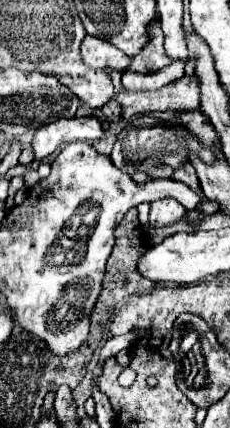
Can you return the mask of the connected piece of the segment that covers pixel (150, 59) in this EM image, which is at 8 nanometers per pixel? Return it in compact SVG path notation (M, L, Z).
M153 19L153 23L149 23L147 29L149 29L149 41L143 45L143 49L141 49L139 55L131 57L131 63L129 63L127 71L141 73L141 75L149 75L149 73L155 73L155 71L163 69L165 65L171 65L173 63L165 55L159 19Z

